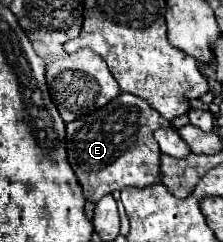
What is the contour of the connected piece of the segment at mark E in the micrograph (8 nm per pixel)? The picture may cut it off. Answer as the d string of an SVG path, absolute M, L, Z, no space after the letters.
M121 92L117 98L113 98L107 106L101 110L95 110L79 120L73 120L67 124L67 160L77 176L77 182L83 188L83 196L89 202L99 202L105 194L111 194L115 190L123 190L127 186L145 188L159 180L159 158L161 150L157 140L153 138L153 132L157 128L171 128L169 120L161 118L151 106L147 106L145 100Z

